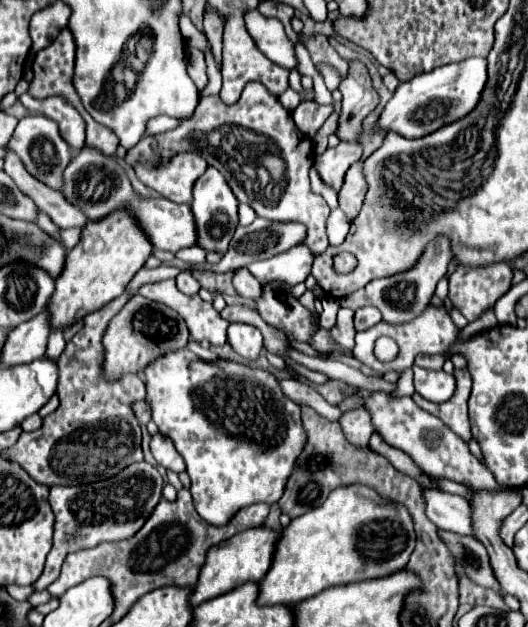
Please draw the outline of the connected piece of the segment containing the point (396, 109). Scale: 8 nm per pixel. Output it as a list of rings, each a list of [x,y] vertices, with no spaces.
[[[470,57],[468,61],[450,63],[438,67],[430,73],[416,75],[414,79],[400,83],[394,91],[392,99],[386,103],[382,115],[376,121],[376,131],[394,131],[408,139],[418,139],[444,125],[464,119],[470,111],[476,109],[478,101],[482,99],[484,87],[488,81],[488,61],[482,57]]]

